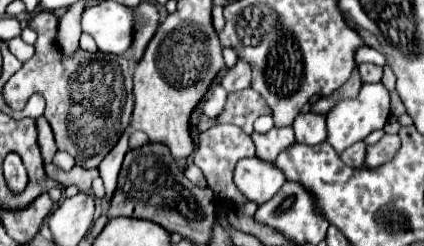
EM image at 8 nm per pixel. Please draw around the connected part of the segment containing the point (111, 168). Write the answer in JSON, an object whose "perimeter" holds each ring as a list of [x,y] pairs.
{"perimeter":[[[129,129],[121,135],[119,143],[107,153],[107,157],[97,167],[99,175],[101,175],[103,183],[105,183],[105,199],[107,201],[113,199],[113,193],[117,189],[117,177],[119,177],[119,171],[121,171],[121,163],[123,163],[123,157],[125,157],[127,149],[129,149],[127,139],[129,139]]]}

